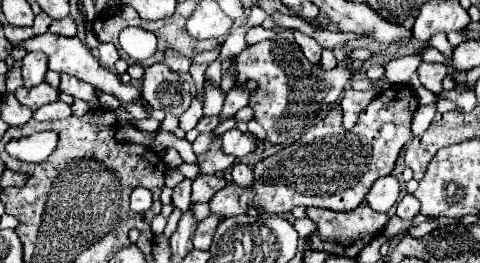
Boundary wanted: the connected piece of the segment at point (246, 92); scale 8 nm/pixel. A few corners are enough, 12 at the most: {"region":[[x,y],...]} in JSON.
{"region":[[253,81],[227,93],[223,121],[249,105]]}

